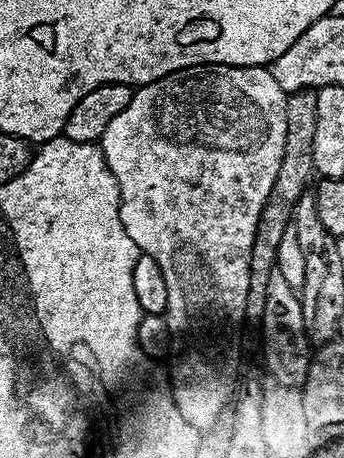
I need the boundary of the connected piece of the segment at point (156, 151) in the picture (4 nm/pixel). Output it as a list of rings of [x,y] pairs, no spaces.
[[[199,64],[193,68],[183,68],[177,72],[166,74],[162,79],[149,84],[141,84],[130,98],[130,106],[114,118],[110,118],[110,126],[106,126],[104,135],[98,143],[104,151],[104,160],[120,187],[120,217],[122,226],[126,226],[126,234],[134,238],[137,249],[145,256],[153,256],[162,266],[162,278],[166,278],[168,301],[166,302],[166,319],[168,330],[173,341],[180,340],[180,361],[176,364],[176,377],[170,380],[170,391],[182,414],[194,427],[201,430],[212,428],[220,420],[220,415],[229,411],[237,390],[238,377],[242,372],[240,366],[240,344],[232,335],[236,324],[244,316],[244,307],[250,301],[250,250],[254,246],[254,234],[258,226],[258,214],[262,214],[262,206],[266,206],[266,198],[270,198],[270,190],[278,178],[278,166],[282,166],[282,150],[286,150],[286,102],[287,95],[274,82],[271,71],[263,68],[243,68],[229,64]]]

